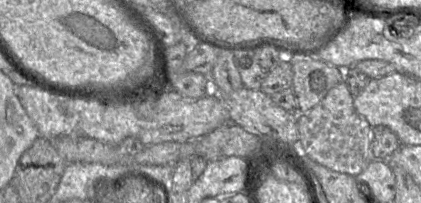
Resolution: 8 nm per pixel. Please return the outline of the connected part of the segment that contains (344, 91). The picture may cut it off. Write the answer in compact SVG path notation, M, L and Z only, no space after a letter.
M341 82L311 110L299 113L297 123L298 145L306 156L330 170L356 177L373 160L370 147L372 126L356 112L353 100L347 84Z

